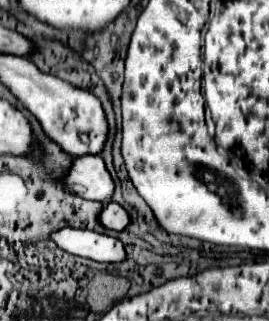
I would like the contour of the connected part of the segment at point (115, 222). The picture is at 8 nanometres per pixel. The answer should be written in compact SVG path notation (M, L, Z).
M110 202L108 206L104 206L102 214L100 214L100 222L104 228L110 228L110 230L116 230L116 232L122 232L128 228L130 224L130 214L116 202Z

